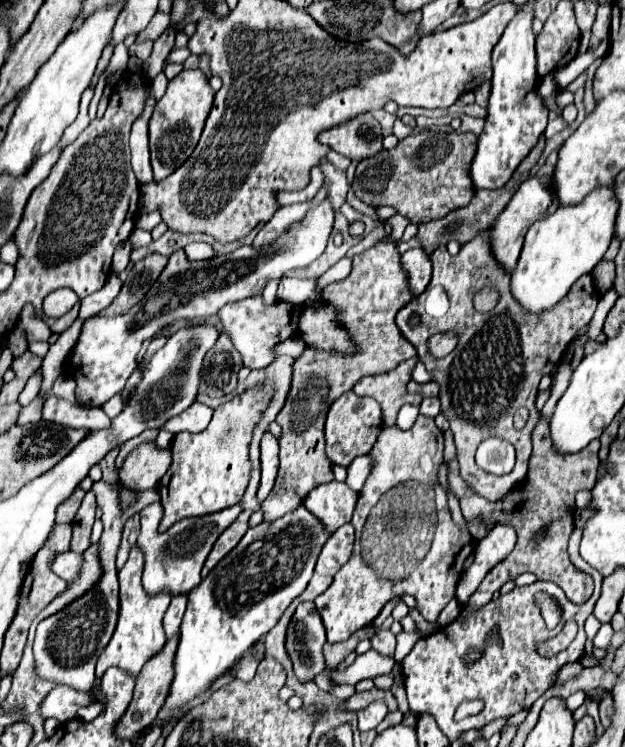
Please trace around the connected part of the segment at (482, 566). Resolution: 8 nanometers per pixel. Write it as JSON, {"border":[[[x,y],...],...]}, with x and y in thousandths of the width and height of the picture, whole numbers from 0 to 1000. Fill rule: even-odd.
{"border":[[[794,703],[781,719],[774,719],[771,724],[765,724],[765,743],[758,748],[758,754],[746,762],[736,783],[733,783],[733,805],[742,815],[742,810],[749,810],[749,799],[755,799],[758,786],[768,783],[768,778],[774,775],[774,770],[781,767],[781,762],[787,762],[790,756],[797,756],[800,751],[806,751],[806,746],[813,746],[813,740],[822,735],[826,730],[826,711],[819,711],[819,703]]]}

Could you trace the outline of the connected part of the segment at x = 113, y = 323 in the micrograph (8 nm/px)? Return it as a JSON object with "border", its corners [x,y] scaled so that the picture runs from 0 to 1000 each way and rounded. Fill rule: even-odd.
{"border":[[[518,266],[490,285],[486,296],[467,299],[461,309],[429,331],[387,328],[371,339],[355,339],[336,349],[326,349],[326,355],[304,352],[291,333],[278,336],[253,376],[205,419],[186,424],[150,422],[134,430],[131,448],[109,483],[109,494],[122,510],[122,537],[134,545],[163,545],[176,531],[189,529],[218,494],[227,456],[243,454],[259,438],[285,427],[330,427],[349,419],[349,414],[362,406],[419,392],[432,373],[445,373],[464,360],[493,357],[518,339],[531,301],[534,280],[531,272]],[[314,357],[320,360],[314,363]]]}

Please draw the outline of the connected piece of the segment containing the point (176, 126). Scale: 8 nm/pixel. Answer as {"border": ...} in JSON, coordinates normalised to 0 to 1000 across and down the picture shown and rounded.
{"border":[[[291,95],[282,106],[269,111],[262,130],[250,138],[243,162],[240,162],[240,205],[243,205],[243,226],[246,242],[259,242],[275,234],[314,199],[320,178],[326,173],[326,162],[339,146],[342,119],[336,116],[330,100],[317,95]]]}

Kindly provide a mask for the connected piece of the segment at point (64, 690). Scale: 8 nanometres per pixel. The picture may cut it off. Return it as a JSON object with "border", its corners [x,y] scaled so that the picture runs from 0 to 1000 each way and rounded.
{"border":[[[93,917],[90,922],[83,922],[77,928],[64,952],[70,960],[86,960],[102,968],[102,965],[118,963],[122,952],[128,946],[141,946],[147,941],[150,941],[147,928],[125,928],[122,922],[115,922],[109,917]]]}

